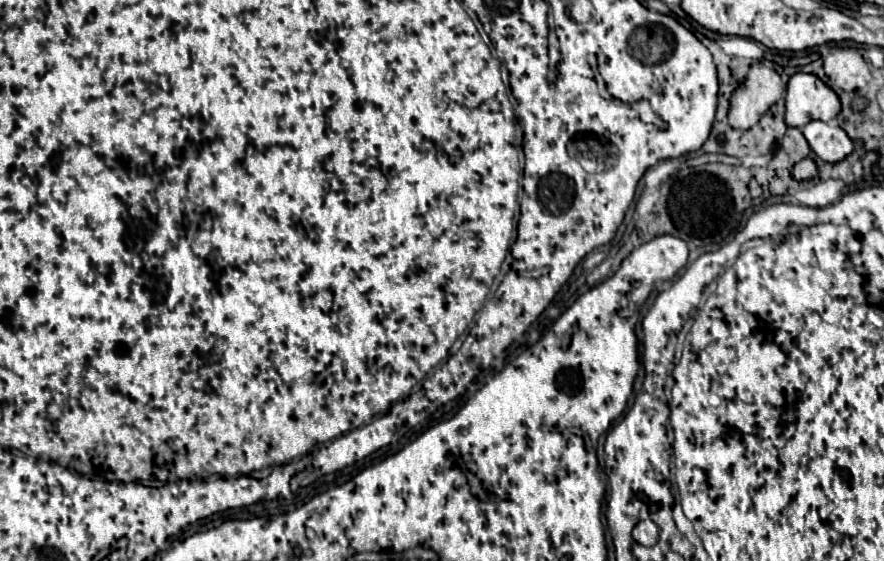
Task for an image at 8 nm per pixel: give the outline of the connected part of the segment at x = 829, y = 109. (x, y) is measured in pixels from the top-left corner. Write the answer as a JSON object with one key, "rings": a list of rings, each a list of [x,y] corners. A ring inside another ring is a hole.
{"rings":[[[795,74],[787,84],[785,124],[803,128],[811,120],[831,122],[841,112],[837,94],[813,74]]]}

